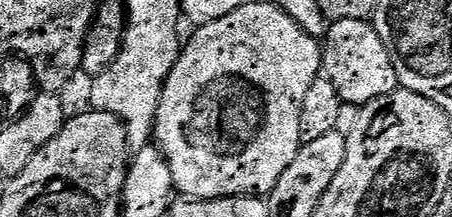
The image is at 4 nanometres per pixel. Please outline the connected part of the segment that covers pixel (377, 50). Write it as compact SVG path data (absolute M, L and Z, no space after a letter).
M334 20L322 40L322 72L338 90L345 105L363 106L371 100L389 96L398 87L396 65L385 37L371 28L368 20Z

